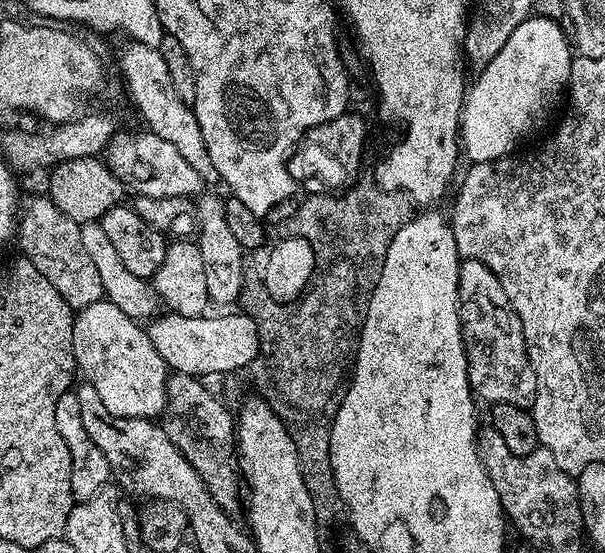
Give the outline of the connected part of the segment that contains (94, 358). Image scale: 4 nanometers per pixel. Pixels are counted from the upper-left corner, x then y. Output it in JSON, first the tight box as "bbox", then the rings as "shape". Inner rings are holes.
{"bbox":[72,299,168,419],"shape":[[[105,299],[92,303],[88,307],[77,310],[72,327],[72,351],[77,372],[84,376],[85,384],[96,387],[96,395],[100,395],[104,407],[117,417],[144,417],[158,419],[166,411],[166,382],[168,368],[159,351],[153,347],[147,330],[139,322],[134,321],[116,303]]]}

